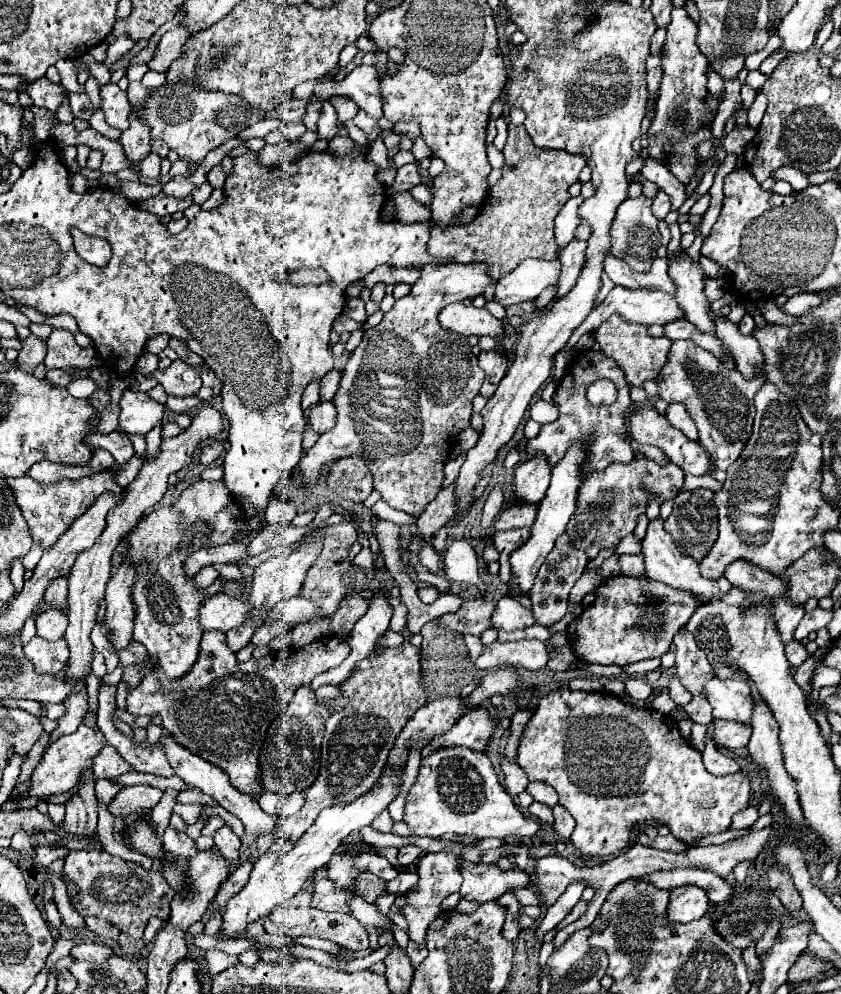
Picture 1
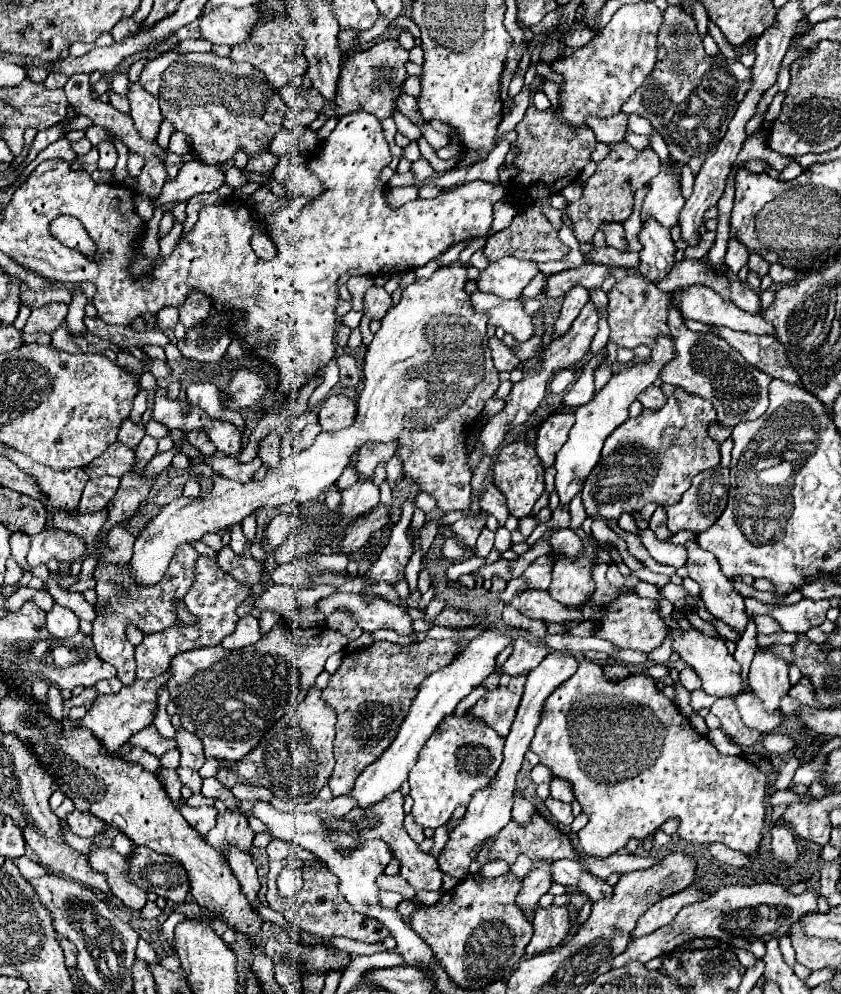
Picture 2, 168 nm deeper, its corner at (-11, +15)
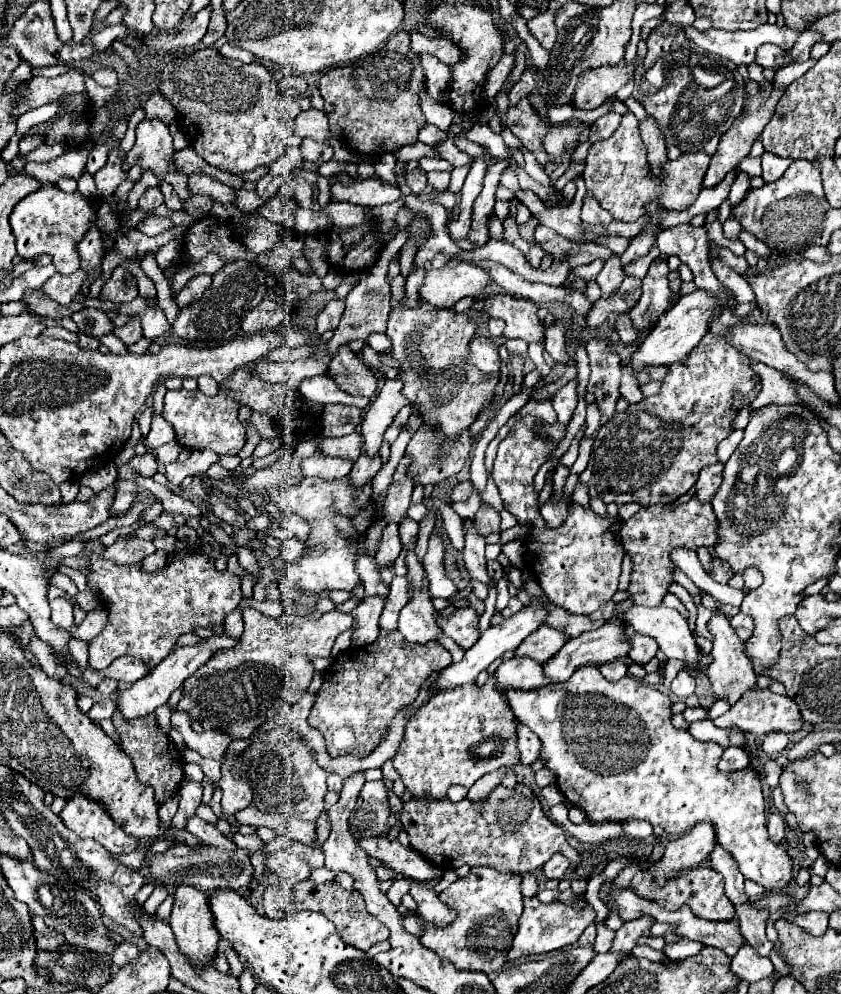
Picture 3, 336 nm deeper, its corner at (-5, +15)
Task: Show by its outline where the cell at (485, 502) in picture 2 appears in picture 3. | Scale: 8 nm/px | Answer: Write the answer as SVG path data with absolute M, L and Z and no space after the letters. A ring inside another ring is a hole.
M458 482L458 484L450 490L450 500L452 500L452 502L466 502L472 492L474 492L472 482Z

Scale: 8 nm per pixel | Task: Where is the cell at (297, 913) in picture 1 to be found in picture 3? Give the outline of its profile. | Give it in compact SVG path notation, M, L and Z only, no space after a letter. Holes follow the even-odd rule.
M306 878L306 880L298 882L288 892L288 896L276 894L274 886L266 886L266 890L262 894L262 904L264 904L264 910L266 910L268 918L284 918L286 914L296 914L300 910L322 912L324 916L328 916L328 920L332 920L336 924L338 936L342 936L342 940L346 940L346 944L350 944L350 946L354 946L362 952L368 952L368 948L372 944L376 944L380 940L388 940L388 936L390 936L390 930L380 920L370 916L370 912L366 912L362 896L356 890L354 892L344 890L334 880L328 880L324 884L316 884L312 878Z

